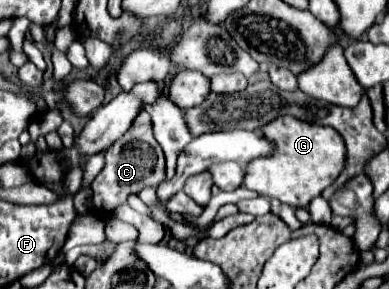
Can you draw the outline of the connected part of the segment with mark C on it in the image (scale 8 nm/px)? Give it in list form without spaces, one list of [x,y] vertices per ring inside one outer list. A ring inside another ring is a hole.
[[[142,111],[130,131],[122,135],[108,151],[106,151],[106,165],[92,181],[93,207],[96,216],[110,217],[118,205],[122,205],[130,193],[138,193],[144,185],[158,185],[166,179],[166,167],[164,167],[164,153],[158,141],[152,135],[152,121],[146,111]],[[134,145],[134,147],[130,147]],[[105,214],[105,215],[101,215]]]

